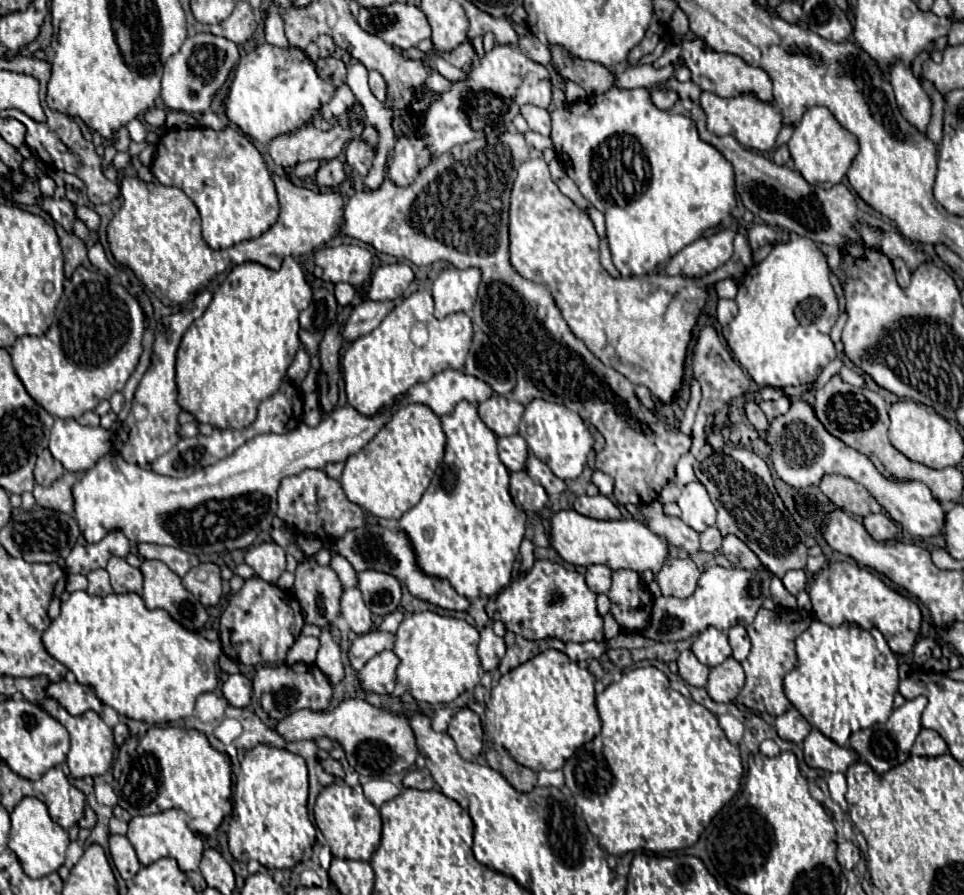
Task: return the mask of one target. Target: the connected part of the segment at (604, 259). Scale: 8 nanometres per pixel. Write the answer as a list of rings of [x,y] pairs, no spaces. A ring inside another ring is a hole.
[[[601,240],[601,266],[603,266],[613,278],[619,278],[619,272],[617,272],[617,268],[615,268],[613,262],[611,262],[611,252],[609,252],[609,246],[607,246],[607,240]]]

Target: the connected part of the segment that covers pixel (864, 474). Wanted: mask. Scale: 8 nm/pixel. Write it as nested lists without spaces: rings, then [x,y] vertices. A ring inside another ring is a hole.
[[[797,400],[791,404],[789,412],[785,416],[777,416],[769,424],[767,430],[767,446],[771,448],[771,462],[775,466],[775,472],[783,482],[787,482],[793,488],[807,488],[817,486],[825,474],[841,474],[851,478],[853,482],[861,484],[893,518],[893,522],[907,528],[913,536],[933,536],[943,532],[943,520],[945,510],[943,506],[931,496],[931,490],[921,482],[895,482],[885,478],[873,462],[853,448],[849,448],[845,442],[837,440],[833,434],[825,430],[825,426],[817,420],[813,406],[805,400]]]

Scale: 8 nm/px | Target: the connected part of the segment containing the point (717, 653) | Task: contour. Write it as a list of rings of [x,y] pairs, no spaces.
[[[707,628],[705,632],[701,632],[693,646],[691,646],[693,654],[697,656],[697,660],[709,668],[719,666],[721,662],[725,662],[725,658],[731,656],[731,646],[727,642],[727,632],[717,630],[717,628]]]

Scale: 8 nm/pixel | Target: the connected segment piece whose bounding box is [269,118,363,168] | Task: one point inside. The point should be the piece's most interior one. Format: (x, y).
(309, 143)

